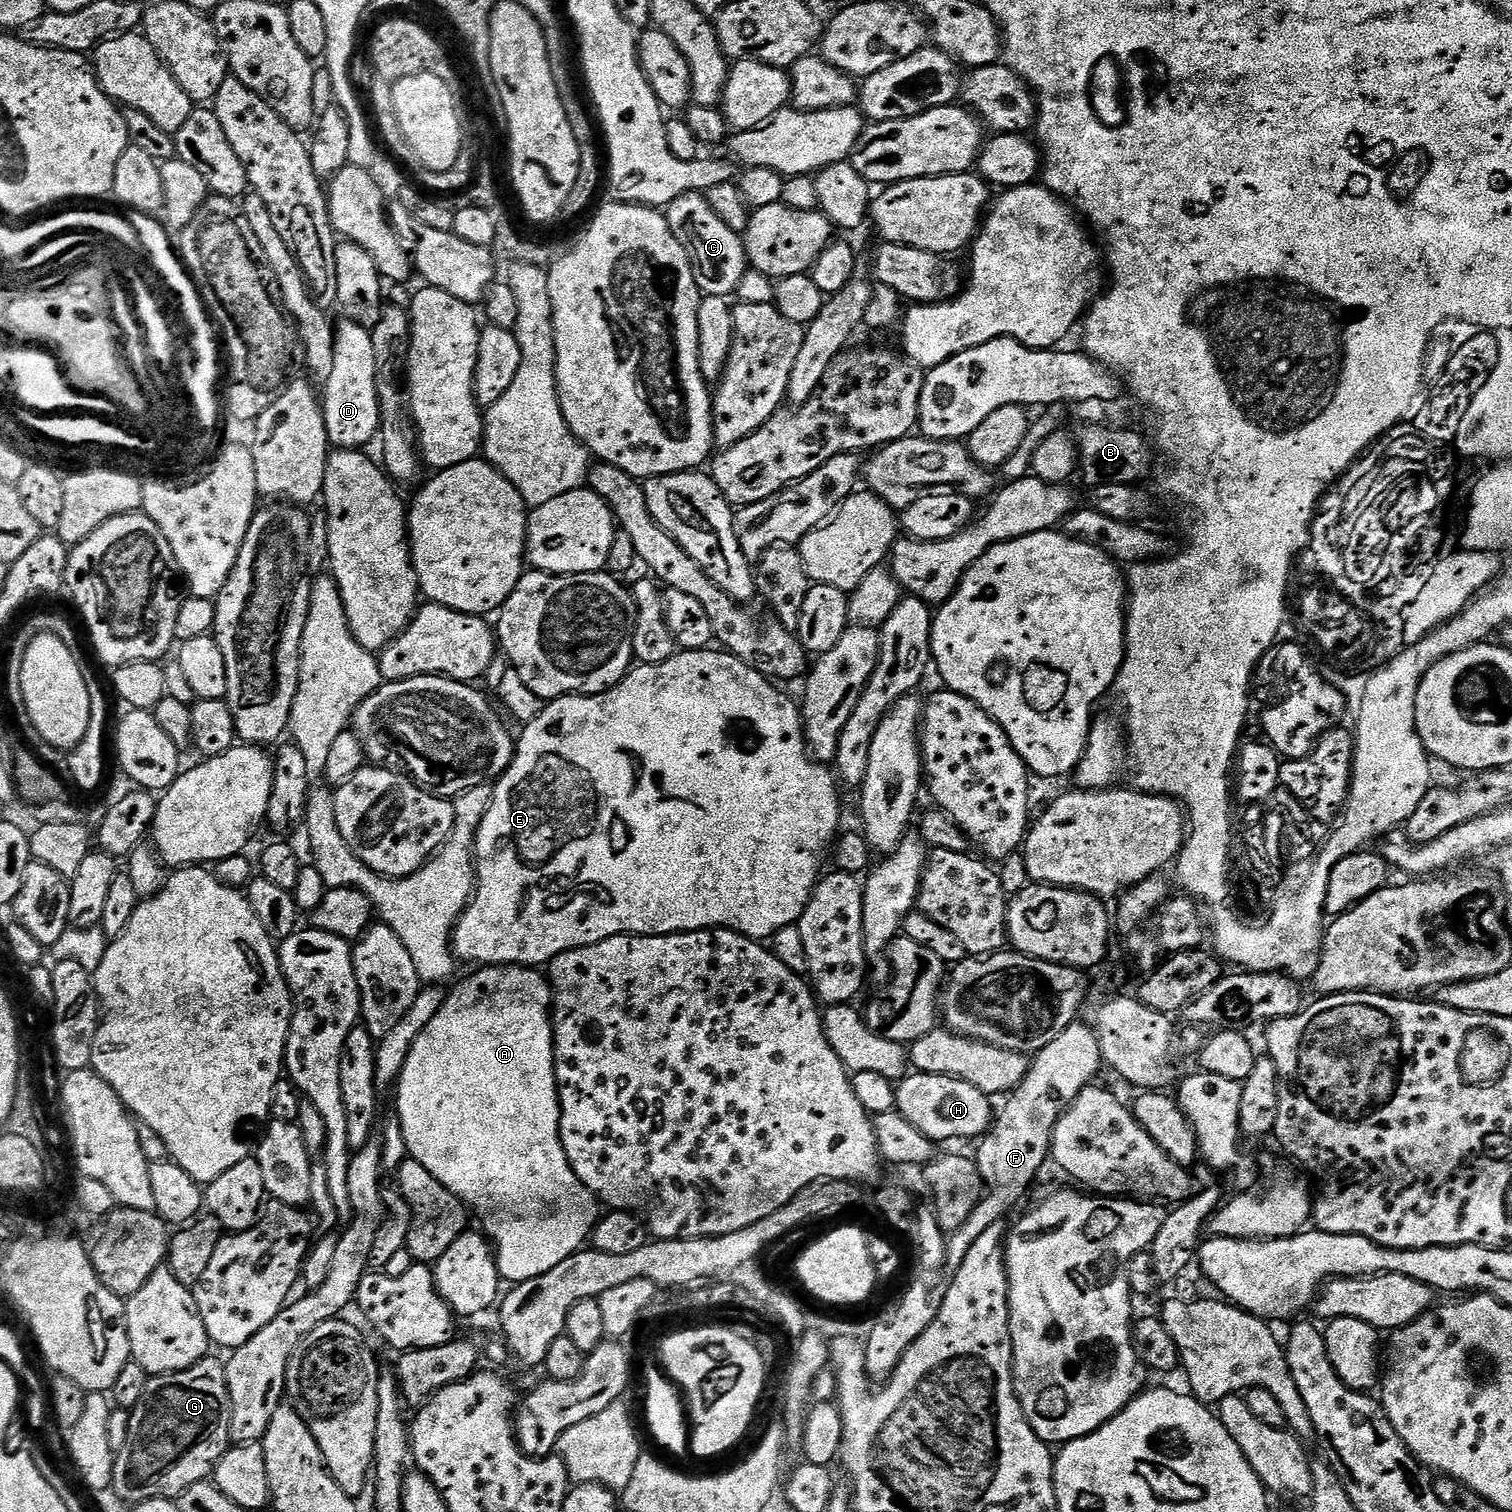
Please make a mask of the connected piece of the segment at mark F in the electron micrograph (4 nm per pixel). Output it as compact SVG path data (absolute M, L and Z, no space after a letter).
M1080 1023L1066 1026L1054 1042L1031 1057L1028 1073L1017 1088L1007 1093L1005 1100L1008 1101L1001 1108L999 1105L992 1127L979 1137L974 1159L985 1193L978 1206L974 1206L970 1218L966 1218L966 1222L947 1237L944 1268L949 1273L955 1274L959 1270L966 1254L970 1254L970 1246L974 1246L990 1226L1001 1223L1005 1219L1003 1216L1027 1194L1040 1167L1049 1163L1054 1126L1069 1104L1074 1103L1078 1094L1095 1081L1092 1079L1102 1069L1096 1033L1087 1023Z

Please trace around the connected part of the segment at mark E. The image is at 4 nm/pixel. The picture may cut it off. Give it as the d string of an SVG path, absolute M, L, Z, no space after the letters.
M680 650L680 651L677 651L677 653L676 653L676 655L674 655L674 656L672 656L672 657L671 657L671 658L669 658L669 659L668 659L668 660L667 660L667 661L666 661L666 662L662 662L662 663L661 663L661 664L640 664L640 665L639 665L639 666L636 666L636 667L633 667L633 668L632 668L632 669L631 669L631 671L629 671L629 673L628 673L628 675L627 675L627 676L625 676L625 677L624 677L624 679L623 679L623 680L621 680L621 681L620 681L620 683L618 683L618 684L616 684L616 685L615 685L615 686L613 686L613 688L610 688L610 689L608 689L608 691L606 691L606 692L598 692L598 693L596 693L596 695L595 695L595 696L578 696L578 695L575 695L575 694L573 694L573 695L570 695L570 696L562 696L562 697L560 697L560 699L559 699L559 700L553 700L553 701L551 701L551 702L548 702L548 703L545 703L545 705L544 705L544 709L543 709L543 710L542 710L542 714L538 714L538 718L534 718L534 719L533 719L533 720L531 720L531 721L530 721L530 722L529 722L529 724L526 724L526 725L523 725L523 728L522 728L522 731L524 731L524 733L522 733L522 734L521 734L521 736L520 736L520 733L519 733L519 736L518 736L518 739L517 739L517 740L516 740L516 754L515 754L515 756L513 756L513 757L512 757L512 761L511 761L511 762L510 762L510 766L509 766L509 767L508 767L508 769L506 769L506 770L505 770L505 772L504 772L504 773L503 773L503 774L502 774L502 775L501 775L501 776L500 776L500 779L499 779L499 780L497 780L497 781L495 781L495 784L494 784L494 787L493 787L493 790L492 790L492 801L491 801L491 802L490 802L490 806L489 806L489 807L488 807L488 809L487 809L487 810L486 810L486 814L485 814L485 815L484 815L484 817L483 817L483 818L482 818L482 826L481 826L481 827L480 827L480 829L479 829L479 830L478 830L478 834L477 834L477 835L476 835L476 851L475 851L475 853L474 853L474 863L475 863L475 866L476 866L476 886L475 886L475 889L474 889L474 895L473 895L473 897L472 897L472 899L471 899L471 901L470 901L470 903L469 903L469 905L468 905L468 907L467 907L467 908L465 908L465 910L464 910L464 912L463 912L463 914L462 914L462 915L460 915L460 918L459 918L459 920L457 920L457 922L456 922L456 931L455 931L455 932L453 932L453 933L452 933L452 942L451 942L451 945L450 945L450 948L451 948L451 951L452 951L452 952L453 952L453 953L454 953L454 956L455 956L455 959L456 959L456 960L457 960L457 961L460 961L460 962L461 962L461 960L477 960L477 962L478 962L478 963L477 963L477 965L480 965L480 966L499 966L499 965L501 965L501 964L519 964L519 965L521 965L521 966L547 966L547 965L549 965L549 964L551 964L551 963L552 963L552 960L553 960L553 959L554 959L554 958L555 958L555 957L556 957L556 956L557 956L557 955L558 955L558 954L562 954L562 953L563 953L563 952L569 952L569 951L570 951L570 950L574 950L574 949L575 949L575 948L585 948L585 946L586 946L586 945L587 945L587 944L597 944L597 943L598 943L598 942L602 942L602 941L603 941L603 940L605 940L605 939L606 939L606 938L614 938L614 937L615 937L615 936L623 936L623 935L625 935L625 934L627 934L627 935L630 935L630 936L673 936L673 935L674 935L674 934L678 934L678 933L679 933L679 932L698 932L698 931L701 931L701 930L703 930L703 929L706 929L706 928L728 928L728 929L729 929L729 930L730 930L730 931L732 931L732 932L740 932L740 933L741 933L741 934L743 934L743 936L748 936L748 937L749 937L749 938L751 938L751 939L752 939L752 940L754 940L754 941L757 941L757 942L764 942L764 941L767 941L767 940L768 940L768 939L769 939L769 938L771 938L771 936L772 936L772 935L773 935L773 934L774 934L774 933L775 933L775 932L777 932L777 931L778 931L778 930L782 930L782 929L783 929L783 928L785 928L785 927L786 927L786 926L790 926L790 925L791 925L791 924L796 924L796 923L797 923L797 921L799 921L799 918L800 918L800 916L801 916L801 915L802 915L802 914L803 914L803 913L804 913L804 911L805 911L805 910L806 910L806 906L807 906L807 905L808 905L808 900L809 900L809 899L810 899L810 897L811 897L811 896L812 896L812 892L813 892L813 891L814 891L814 890L815 890L815 888L816 888L816 882L817 882L817 880L819 880L819 879L820 879L820 877L821 877L821 875L822 875L822 869L820 869L820 855L822 855L822 854L823 854L823 852L824 852L824 855L825 855L825 852L826 852L826 849L827 849L827 848L828 848L828 847L829 847L829 845L831 845L831 844L832 844L832 843L833 843L833 840L834 840L834 837L835 837L835 836L836 836L836 835L837 835L837 832L838 832L838 829L839 829L839 828L840 828L840 827L841 827L841 825L840 825L840 826L839 826L839 824L840 824L840 796L839 796L839 794L838 794L838 793L836 793L836 788L837 788L837 789L838 789L838 780L837 780L837 777L836 777L836 776L835 776L835 775L834 775L834 772L833 772L833 769L832 769L832 768L831 768L831 767L829 767L829 765L827 765L827 764L822 764L822 763L819 763L819 762L817 762L817 761L816 761L816 760L815 760L815 759L813 759L813 757L812 757L812 756L811 756L811 755L810 755L810 753L809 753L809 750L808 750L808 746L807 746L807 743L806 743L806 741L805 741L805 739L804 739L804 721L803 721L803 719L802 719L802 712L801 712L801 709L800 709L800 708L799 708L799 707L798 707L798 704L797 704L797 701L796 701L796 704L795 704L795 702L794 702L794 701L792 701L792 700L791 700L791 698L790 698L790 697L788 697L788 696L787 696L787 694L786 694L786 693L784 693L784 692L779 692L779 690L778 690L778 689L776 689L776 688L779 688L779 687L777 687L777 685L776 685L776 684L775 684L775 683L773 683L773 681L771 681L771 680L769 680L769 679L768 679L768 677L766 677L766 676L764 676L764 675L763 675L763 674L761 674L761 672L760 672L760 671L759 671L759 670L758 670L758 669L757 669L757 668L752 668L752 667L751 667L751 666L749 666L749 664L747 664L747 663L746 663L746 662L742 662L742 661L741 661L741 660L739 660L739 659L738 659L738 657L736 657L736 656L732 656L732 655L730 655L730 653L728 653L728 652L725 652L725 651L723 651L723 650L715 650L715 651L716 651L716 652L712 652L712 651L713 651L713 650Z

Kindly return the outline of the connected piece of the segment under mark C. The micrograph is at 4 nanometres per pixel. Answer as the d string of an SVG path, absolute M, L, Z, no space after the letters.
M698 192L674 198L674 202L667 205L666 215L670 230L688 250L701 293L704 296L731 297L750 267L741 233L730 230L730 226L710 210L707 195Z

